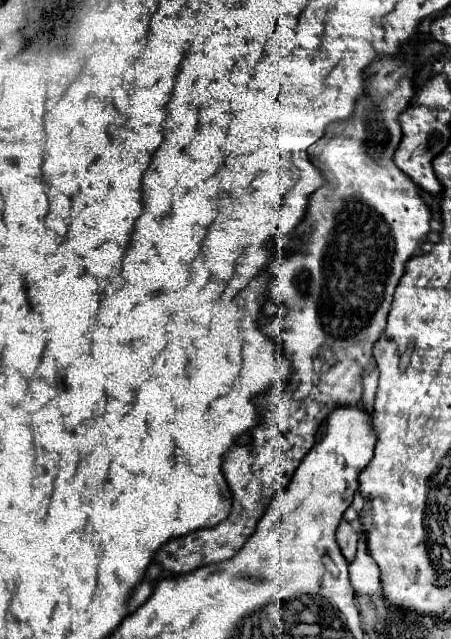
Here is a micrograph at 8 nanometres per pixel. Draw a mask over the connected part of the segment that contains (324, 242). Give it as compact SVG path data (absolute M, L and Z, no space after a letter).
M394 56L372 60L364 72L364 94L356 100L352 116L346 122L330 124L324 138L308 148L308 160L322 172L324 186L310 194L304 220L294 230L298 250L292 250L292 254L284 258L276 258L270 264L268 296L276 304L284 306L288 314L262 316L260 328L264 334L272 336L278 342L280 350L284 352L284 360L288 360L294 370L294 378L290 378L285 386L272 386L275 398L272 398L272 392L256 396L254 402L262 414L260 422L250 430L252 442L246 446L232 446L224 454L222 474L234 496L228 518L212 528L200 528L186 536L172 538L154 554L154 560L172 574L186 574L204 564L232 558L256 530L256 524L264 514L264 502L274 500L274 496L290 484L290 478L296 472L298 464L314 446L316 430L322 420L334 408L348 402L358 402L362 398L360 374L366 370L366 364L372 358L370 350L374 342L386 328L394 288L402 278L406 260L420 252L418 242L422 240L424 244L430 232L432 214L420 198L418 186L392 162L394 150L402 138L398 116L400 112L404 112L408 100L414 94L412 68L404 58Z

